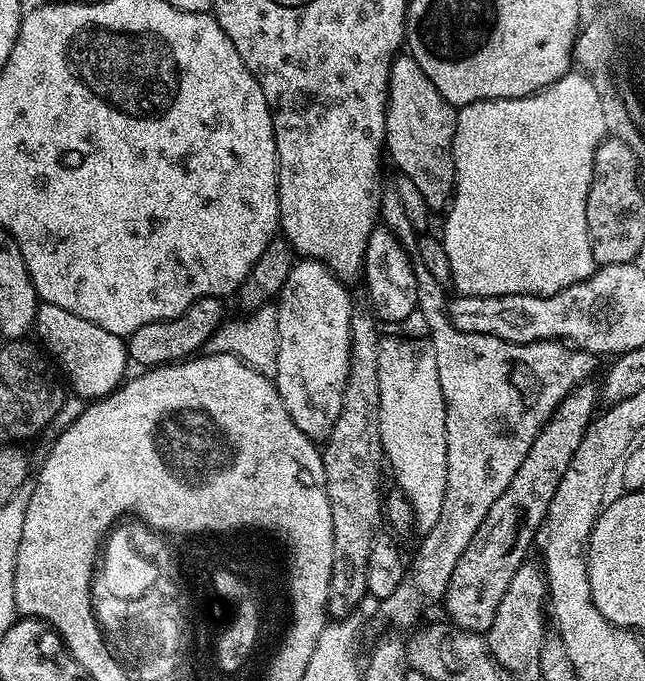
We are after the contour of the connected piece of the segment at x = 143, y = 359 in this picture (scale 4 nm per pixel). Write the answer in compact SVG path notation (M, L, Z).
M204 296L200 300L188 307L178 318L173 320L159 320L158 322L150 322L146 326L138 326L138 330L134 330L131 336L127 337L128 359L133 365L141 364L141 369L158 368L165 364L174 364L181 360L187 360L199 353L201 349L207 345L208 339L219 332L225 323L224 308L219 299L214 296Z

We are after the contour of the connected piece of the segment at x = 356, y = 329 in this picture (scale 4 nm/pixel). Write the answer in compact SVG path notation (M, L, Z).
M357 311L352 317L348 385L344 391L342 410L322 448L336 535L336 557L328 591L328 615L332 618L343 618L355 613L360 599L368 596L368 559L372 543L381 531L380 460L382 464L384 445L378 382L378 346L382 339L379 326L381 327L375 315L367 316L366 313Z

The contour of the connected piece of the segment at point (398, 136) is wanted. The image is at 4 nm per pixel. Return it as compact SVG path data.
M411 54L397 55L392 61L392 73L388 79L388 117L384 131L386 152L392 155L393 162L404 170L403 175L412 180L414 186L418 186L424 199L432 206L443 200L445 203L454 191L456 167L452 157L452 143L456 133L456 113L454 105L442 96Z

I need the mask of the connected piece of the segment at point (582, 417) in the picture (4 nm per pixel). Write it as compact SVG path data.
M585 382L558 405L538 438L534 438L530 454L522 458L518 474L514 474L502 498L490 506L490 514L482 526L478 526L478 534L470 538L470 546L466 546L462 558L458 558L458 566L454 566L454 574L442 597L442 603L448 607L447 619L455 627L481 634L491 628L498 606L510 587L510 580L514 578L518 566L529 559L528 547L536 531L545 527L558 482L562 482L562 474L566 474L570 460L577 453L578 446L582 446L582 438L597 415L596 400L598 404L597 385L595 388L592 382Z

